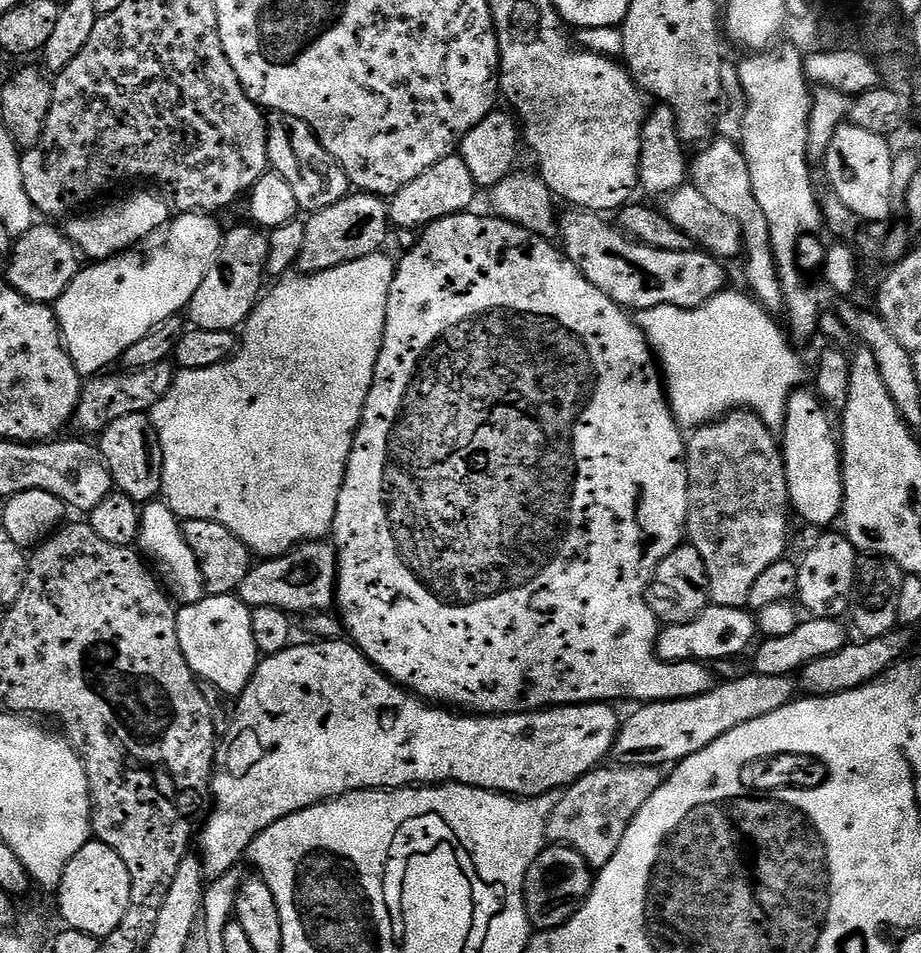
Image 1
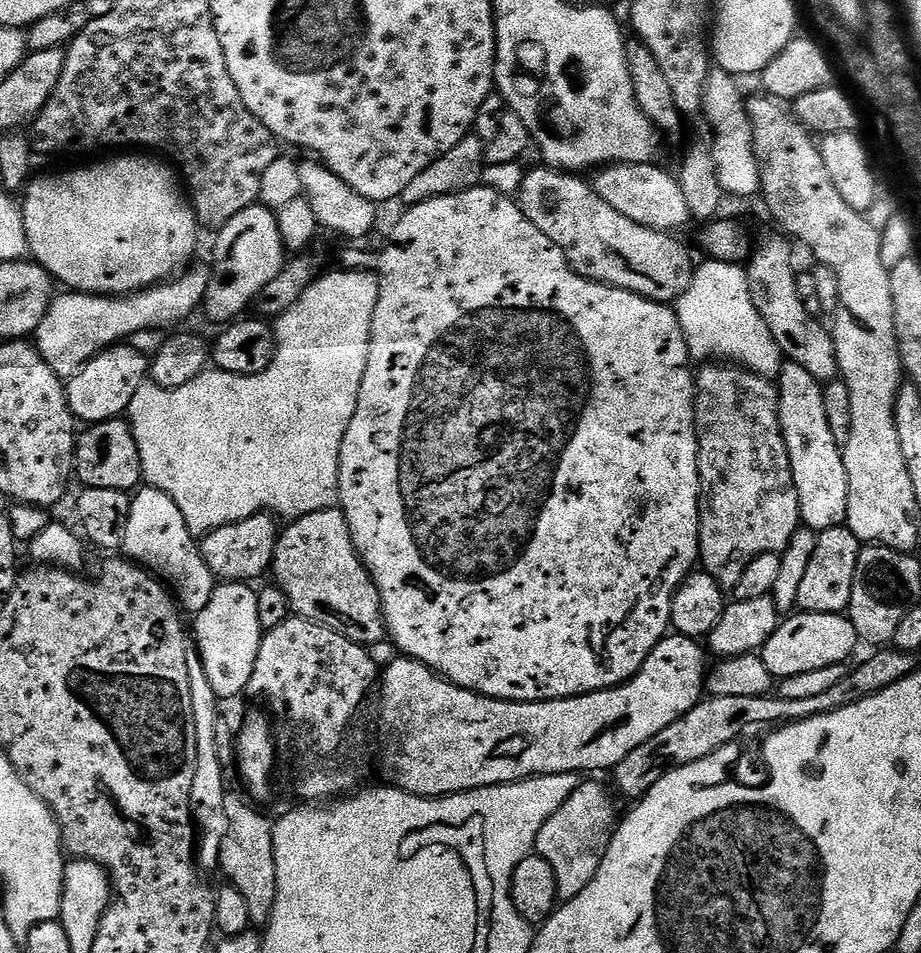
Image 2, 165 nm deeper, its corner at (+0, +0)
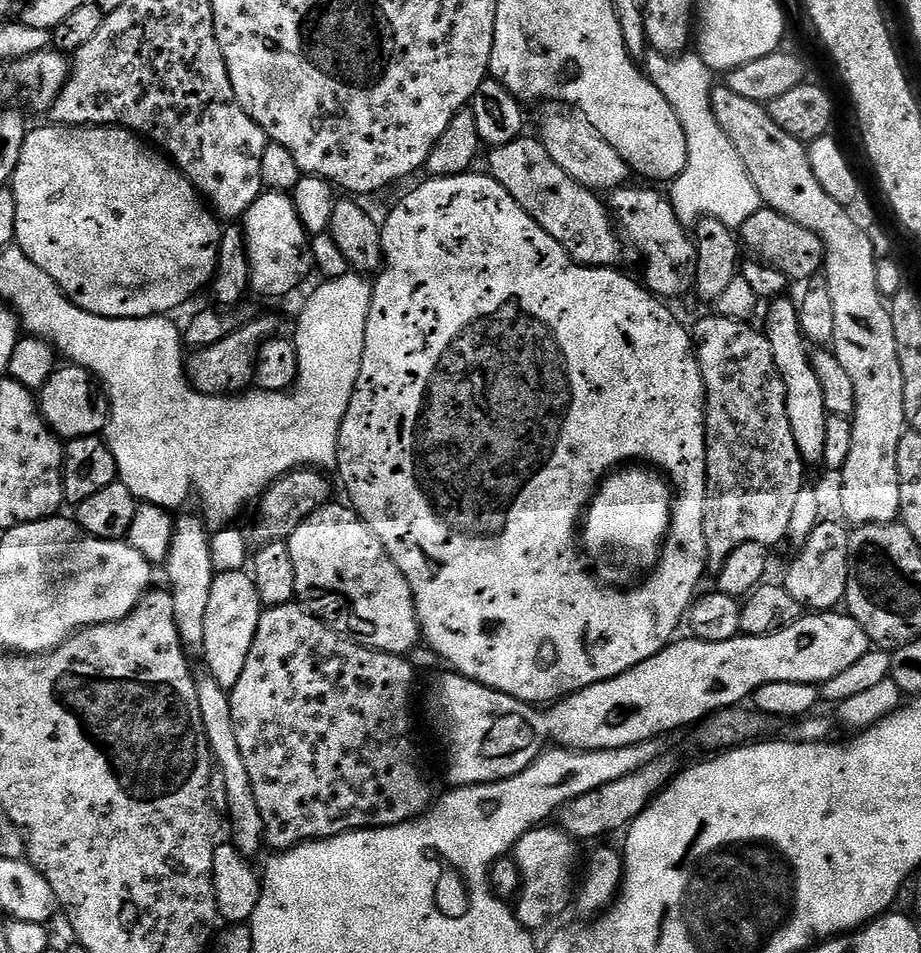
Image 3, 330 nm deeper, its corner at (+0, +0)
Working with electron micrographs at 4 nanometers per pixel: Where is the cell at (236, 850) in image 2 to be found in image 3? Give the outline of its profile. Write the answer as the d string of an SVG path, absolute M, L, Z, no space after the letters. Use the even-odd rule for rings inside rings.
M207 670L195 673L198 690L198 710L202 710L202 722L206 730L208 748L212 751L215 767L226 782L227 819L232 819L232 836L230 843L238 851L249 858L256 858L260 848L265 847L264 823L262 810L258 810L258 798L254 798L254 790L250 786L250 773L246 770L246 762L242 758L242 750L238 746L238 737L234 734L234 714L230 710L229 689L218 686L218 682Z

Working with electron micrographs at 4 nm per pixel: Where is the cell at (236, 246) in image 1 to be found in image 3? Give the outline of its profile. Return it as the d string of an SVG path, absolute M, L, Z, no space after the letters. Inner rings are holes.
M263 191L242 217L248 251L251 291L260 296L288 296L308 275L313 275L312 241L294 210L288 192Z

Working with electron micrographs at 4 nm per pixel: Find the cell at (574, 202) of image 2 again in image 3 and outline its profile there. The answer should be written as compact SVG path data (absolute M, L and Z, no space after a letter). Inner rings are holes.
M522 135L514 142L506 142L506 146L491 149L487 153L487 175L494 177L502 190L506 190L550 238L557 240L575 263L593 268L615 265L622 240L605 201L603 204L600 201L603 199L593 189L570 178L570 174L546 154L546 146L542 146L539 139L532 137L531 140L530 136Z

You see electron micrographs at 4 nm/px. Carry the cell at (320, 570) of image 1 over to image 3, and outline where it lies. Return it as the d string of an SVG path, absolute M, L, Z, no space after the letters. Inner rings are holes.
M329 502L322 505L288 537L286 543L290 558L294 558L296 600L311 616L316 616L340 635L351 638L355 644L373 648L375 652L404 656L422 640L412 591L402 570L398 570L390 554L386 554L386 546L382 546L378 534L370 530L368 523L356 513L355 508L344 504Z

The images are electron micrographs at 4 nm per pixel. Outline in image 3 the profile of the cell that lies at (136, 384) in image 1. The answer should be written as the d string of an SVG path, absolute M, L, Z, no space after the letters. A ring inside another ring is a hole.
M257 315L256 319L237 328L226 338L205 348L195 349L186 360L186 379L192 389L203 396L234 396L253 387L256 378L256 359L260 347L277 335L276 320L272 316Z

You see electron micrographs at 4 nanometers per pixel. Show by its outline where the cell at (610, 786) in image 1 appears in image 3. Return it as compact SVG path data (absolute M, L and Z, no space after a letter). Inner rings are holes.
M537 826L518 838L514 859L520 871L520 894L514 901L518 922L533 934L556 920L568 907L573 907L574 893L578 888L576 863L580 860L581 845L559 826Z

